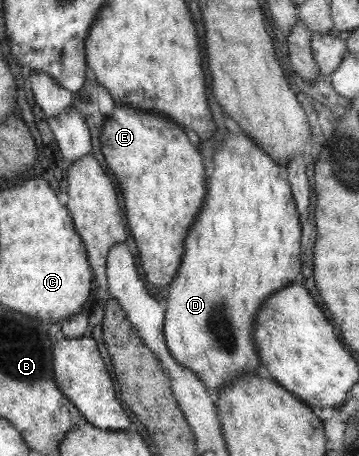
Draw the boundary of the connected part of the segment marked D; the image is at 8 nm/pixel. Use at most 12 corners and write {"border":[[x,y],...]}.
{"border":[[213,148],[162,331],[211,395],[262,372],[262,303],[299,274],[279,165]]}

